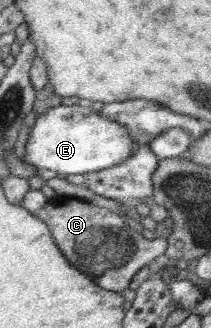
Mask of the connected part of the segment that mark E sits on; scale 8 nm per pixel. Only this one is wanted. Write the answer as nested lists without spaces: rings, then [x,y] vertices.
[[[59,105],[36,116],[25,145],[25,163],[37,170],[46,169],[66,176],[85,176],[119,164],[129,158],[137,147],[138,142],[129,136],[123,125],[101,118],[91,106]]]

